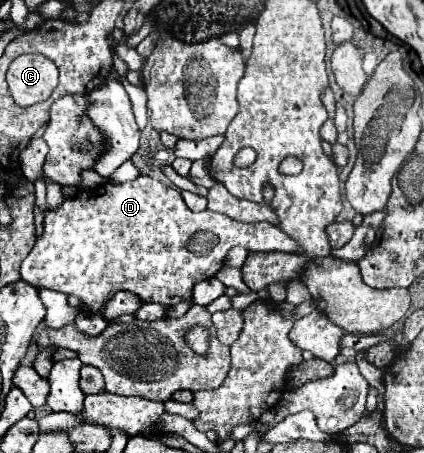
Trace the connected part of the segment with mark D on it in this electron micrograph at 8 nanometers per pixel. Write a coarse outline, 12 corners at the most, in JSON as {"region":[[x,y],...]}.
{"region":[[151,176],[47,210],[21,264],[93,314],[191,302],[227,252],[301,244]]}

